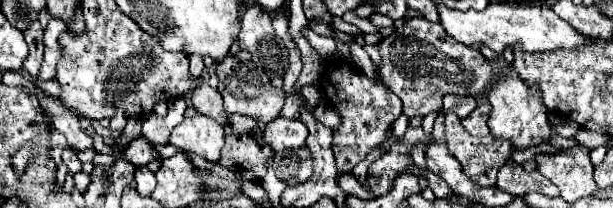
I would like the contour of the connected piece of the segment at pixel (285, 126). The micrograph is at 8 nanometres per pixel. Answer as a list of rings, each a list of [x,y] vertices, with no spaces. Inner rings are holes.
[[[281,115],[279,119],[273,119],[271,123],[267,123],[267,127],[263,129],[263,139],[273,151],[303,147],[307,135],[309,131],[301,121],[285,119]]]

